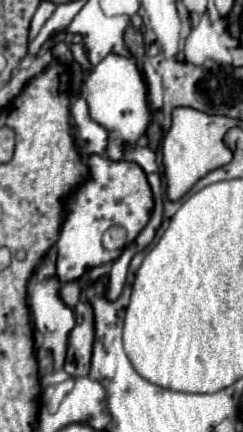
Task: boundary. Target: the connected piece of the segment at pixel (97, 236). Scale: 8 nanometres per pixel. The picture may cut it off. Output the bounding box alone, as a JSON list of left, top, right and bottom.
[56,155,152,283]

